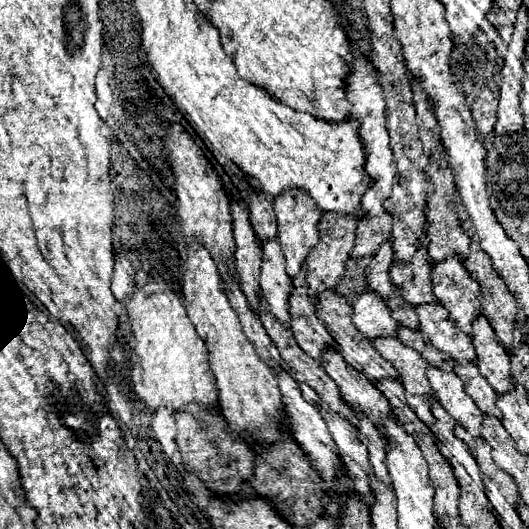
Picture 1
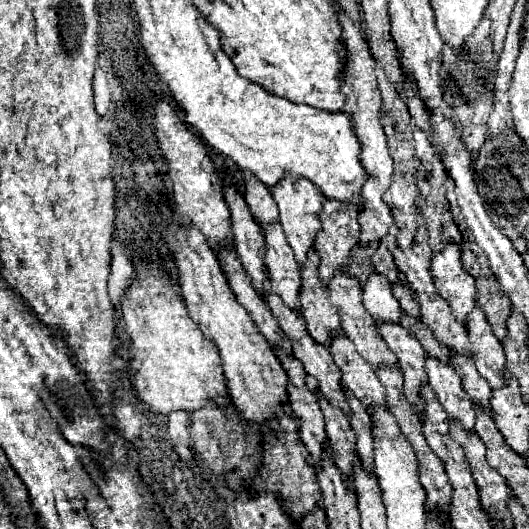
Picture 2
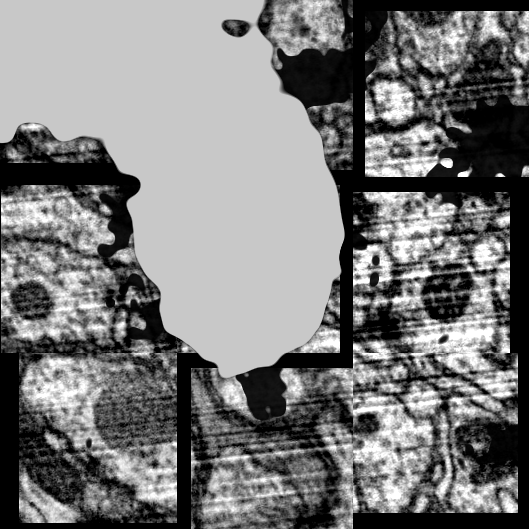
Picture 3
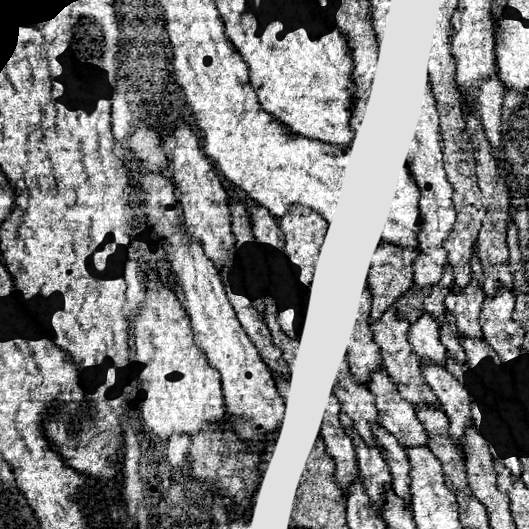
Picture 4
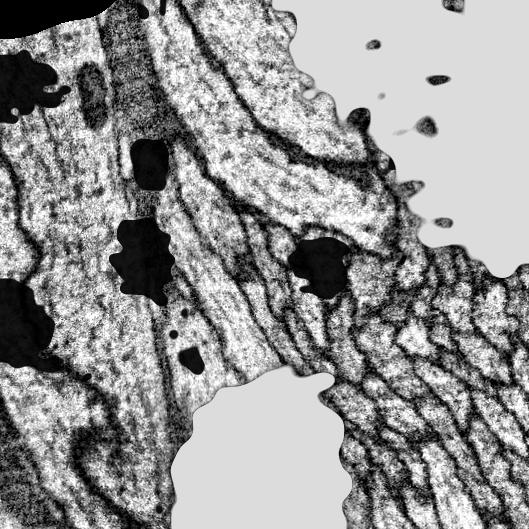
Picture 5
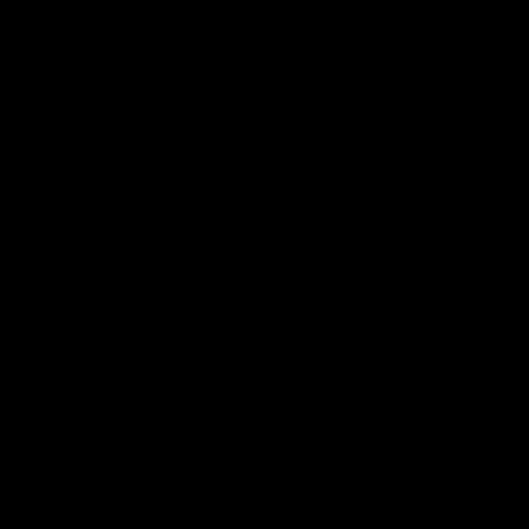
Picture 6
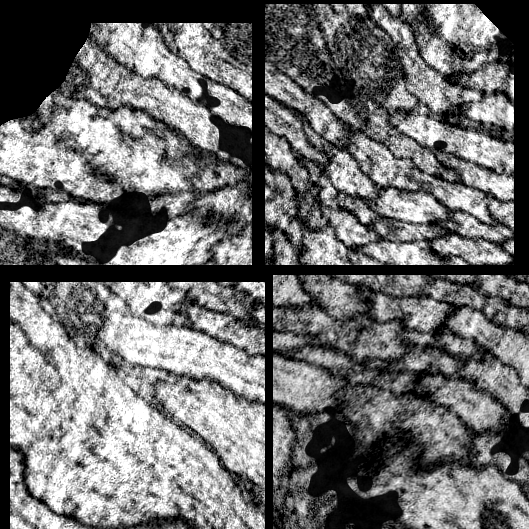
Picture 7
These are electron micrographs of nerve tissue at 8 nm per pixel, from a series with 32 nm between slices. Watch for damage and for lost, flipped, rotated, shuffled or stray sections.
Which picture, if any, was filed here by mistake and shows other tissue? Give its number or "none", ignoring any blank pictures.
3

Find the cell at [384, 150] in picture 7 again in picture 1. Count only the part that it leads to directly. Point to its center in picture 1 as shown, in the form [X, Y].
[461, 294]

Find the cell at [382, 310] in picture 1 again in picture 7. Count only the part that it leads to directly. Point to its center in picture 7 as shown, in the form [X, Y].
[349, 231]

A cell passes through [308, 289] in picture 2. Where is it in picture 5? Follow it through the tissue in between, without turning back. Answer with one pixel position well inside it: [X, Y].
[343, 352]

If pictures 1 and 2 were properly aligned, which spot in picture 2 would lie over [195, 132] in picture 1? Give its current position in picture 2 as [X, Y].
[192, 129]

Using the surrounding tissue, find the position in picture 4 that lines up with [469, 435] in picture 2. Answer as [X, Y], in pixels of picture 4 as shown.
[517, 486]

